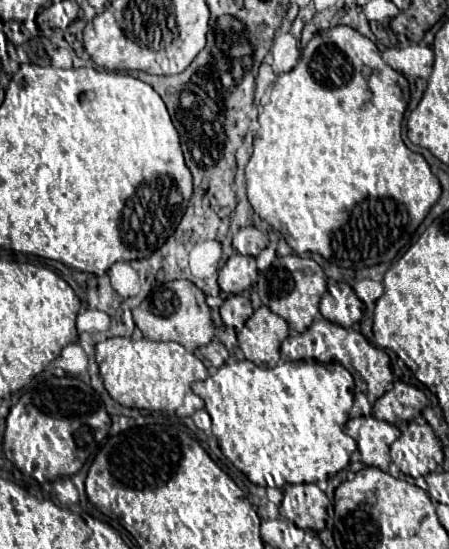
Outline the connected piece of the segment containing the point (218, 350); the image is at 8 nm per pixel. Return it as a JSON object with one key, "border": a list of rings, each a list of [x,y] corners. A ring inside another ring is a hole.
{"border":[[[211,341],[209,345],[203,345],[203,347],[199,347],[197,349],[197,355],[201,357],[201,359],[207,359],[209,361],[209,365],[211,367],[221,367],[223,363],[225,363],[225,359],[229,357],[229,353],[227,353],[227,349],[225,349],[225,345],[223,343],[219,343],[219,341]]]}

